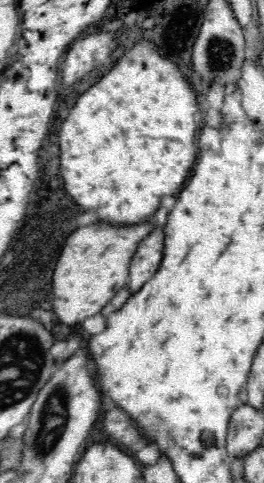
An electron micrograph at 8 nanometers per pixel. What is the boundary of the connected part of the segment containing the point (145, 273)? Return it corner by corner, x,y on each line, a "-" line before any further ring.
163,229
153,231
143,243
139,245
133,261
131,261
131,271
129,271
129,293
133,295
151,279
161,263
163,257

